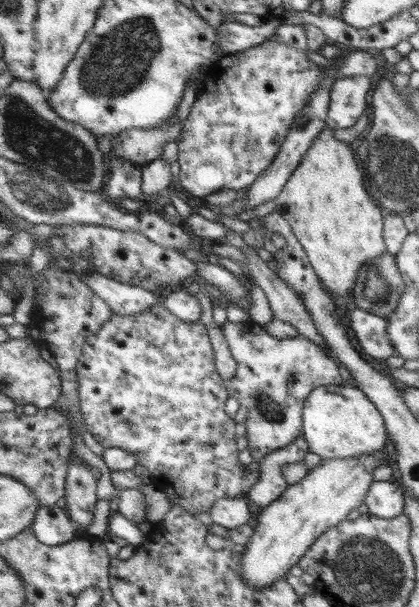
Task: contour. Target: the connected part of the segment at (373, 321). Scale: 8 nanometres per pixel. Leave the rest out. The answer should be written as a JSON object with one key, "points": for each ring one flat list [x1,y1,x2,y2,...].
{"points":[[360,308,350,310,347,318,362,353,379,360,395,355,386,333,386,318]]}

